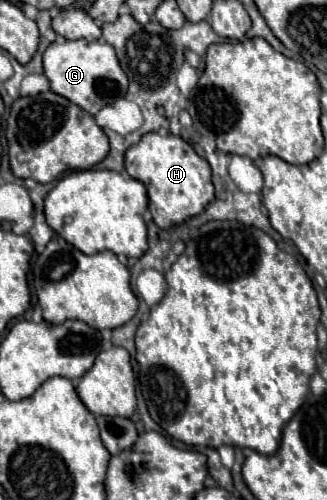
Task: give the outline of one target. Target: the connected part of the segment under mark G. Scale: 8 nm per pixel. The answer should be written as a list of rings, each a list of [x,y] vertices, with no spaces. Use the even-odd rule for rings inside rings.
[[[58,37],[44,51],[44,75],[50,81],[50,91],[76,103],[90,115],[96,115],[104,105],[110,105],[118,97],[124,97],[128,89],[128,77],[118,65],[114,47],[106,41],[68,41]]]

